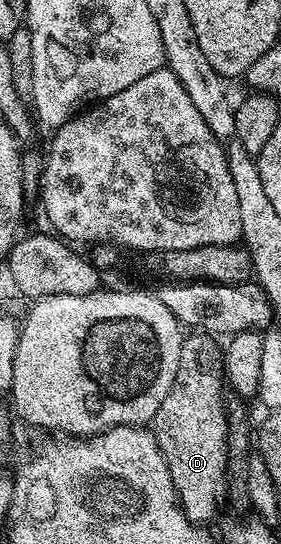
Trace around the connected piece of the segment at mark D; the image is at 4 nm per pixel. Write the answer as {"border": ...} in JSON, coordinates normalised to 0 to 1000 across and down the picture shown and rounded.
{"border":[[[680,614],[651,627],[644,665],[573,754],[559,754],[544,774],[552,811],[601,857],[601,879],[616,879],[623,906],[637,910],[637,926],[651,941],[690,963],[733,965],[733,956],[765,949],[779,934],[779,903],[794,897],[794,881],[808,875],[808,752],[801,748],[801,686],[783,642],[765,642],[769,629],[737,614]]]}

